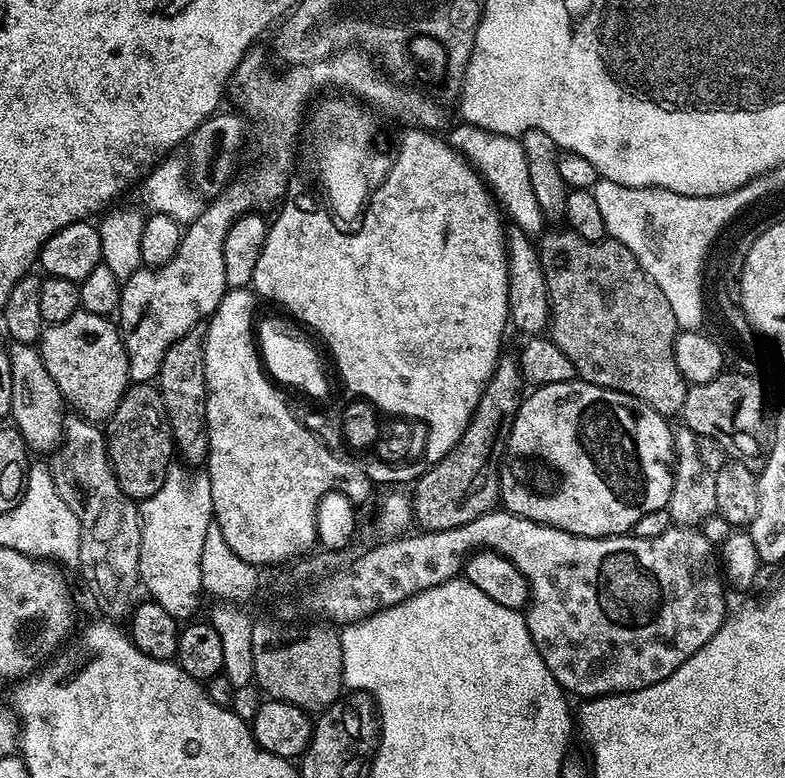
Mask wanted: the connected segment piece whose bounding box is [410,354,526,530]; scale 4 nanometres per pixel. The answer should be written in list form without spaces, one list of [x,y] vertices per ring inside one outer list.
[[[501,355],[496,368],[492,371],[492,377],[489,378],[487,386],[484,387],[482,398],[478,398],[478,406],[458,442],[448,453],[443,456],[433,468],[427,468],[415,481],[414,488],[416,493],[412,496],[410,507],[414,515],[414,520],[419,527],[424,530],[435,530],[437,528],[457,528],[463,524],[474,522],[482,514],[493,511],[497,507],[500,494],[500,474],[497,461],[492,461],[492,455],[497,452],[502,444],[502,437],[512,426],[512,419],[520,408],[522,391],[520,387],[525,387],[526,381],[520,375],[520,362],[515,355]]]

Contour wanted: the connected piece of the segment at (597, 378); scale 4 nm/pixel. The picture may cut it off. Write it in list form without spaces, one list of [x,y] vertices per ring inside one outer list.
[[[545,231],[538,240],[540,265],[550,313],[550,338],[576,364],[576,375],[587,384],[597,384],[615,392],[625,392],[635,400],[651,406],[665,418],[680,414],[690,387],[680,376],[675,364],[673,343],[678,329],[674,310],[666,302],[666,294],[642,270],[638,258],[626,250],[617,240],[587,240],[577,232]]]

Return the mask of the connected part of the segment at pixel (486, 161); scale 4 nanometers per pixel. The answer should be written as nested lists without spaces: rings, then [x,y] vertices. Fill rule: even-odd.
[[[463,122],[457,123],[450,134],[447,133],[448,144],[465,161],[472,165],[487,184],[489,191],[501,206],[503,213],[512,220],[513,227],[520,228],[524,233],[539,235],[546,222],[546,217],[538,200],[531,189],[530,172],[527,169],[523,143],[515,137],[494,135],[492,132],[482,131],[480,127]]]

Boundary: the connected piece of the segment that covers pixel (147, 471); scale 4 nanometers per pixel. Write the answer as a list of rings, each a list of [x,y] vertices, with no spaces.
[[[151,383],[132,384],[118,410],[106,422],[108,460],[122,494],[141,502],[158,492],[166,478],[167,466],[174,459],[172,432],[160,402],[160,393]]]

